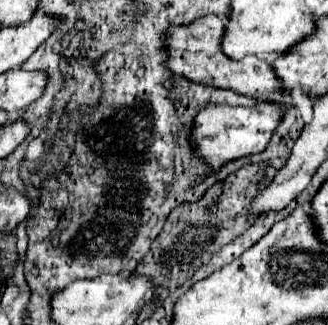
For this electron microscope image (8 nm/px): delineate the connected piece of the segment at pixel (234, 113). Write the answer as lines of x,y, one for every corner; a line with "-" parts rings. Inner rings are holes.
209,102
201,106
201,110
193,120
193,128
189,132
193,152
205,162
205,166
211,172
219,172
221,166
225,166
231,160
263,152
273,136
273,130
281,122
281,114
283,110
277,102
261,102
251,108

